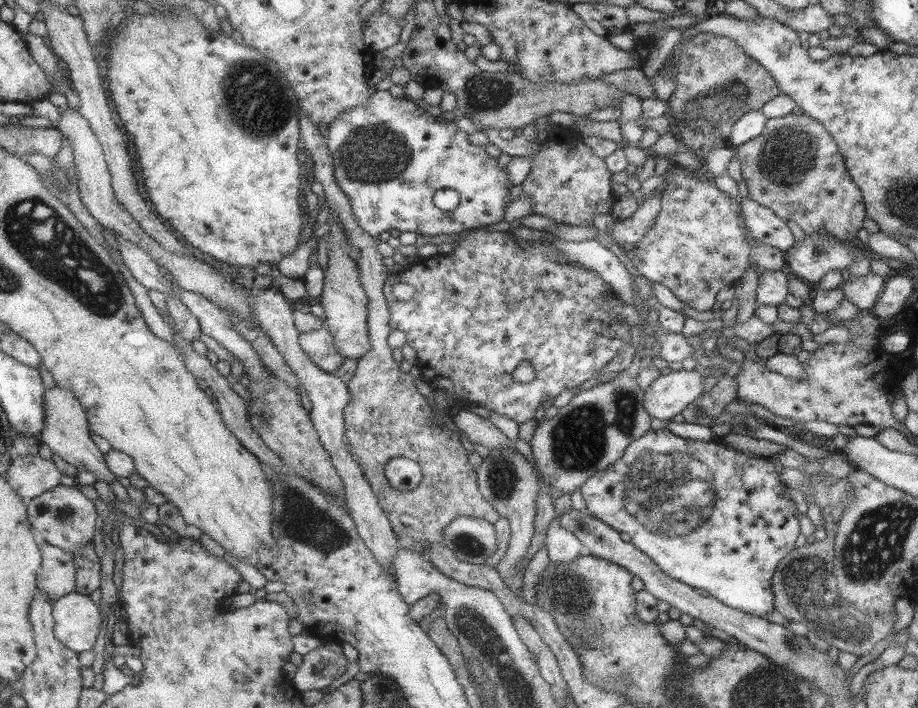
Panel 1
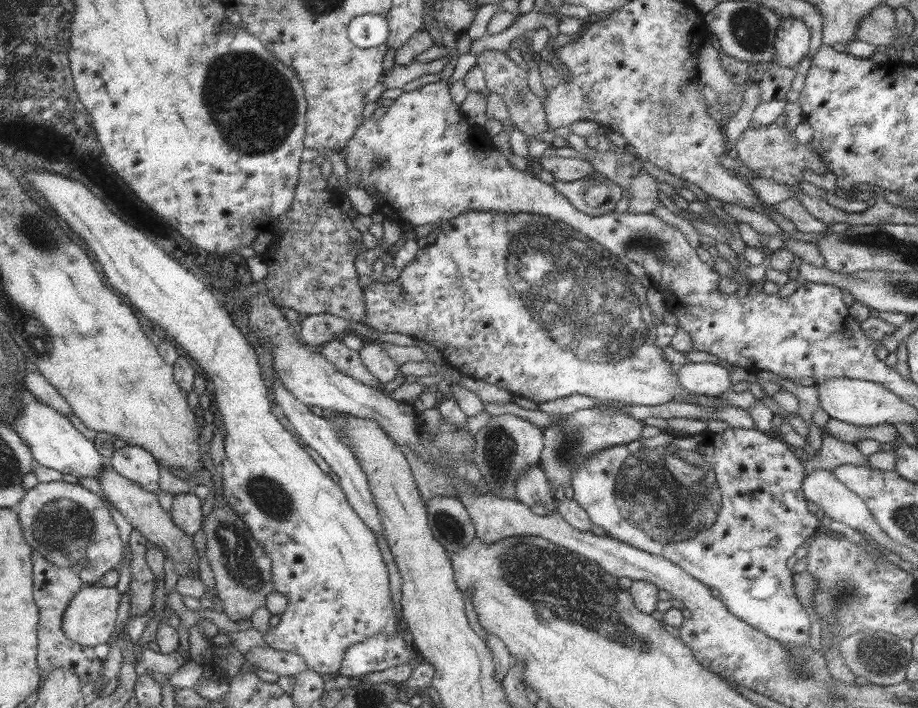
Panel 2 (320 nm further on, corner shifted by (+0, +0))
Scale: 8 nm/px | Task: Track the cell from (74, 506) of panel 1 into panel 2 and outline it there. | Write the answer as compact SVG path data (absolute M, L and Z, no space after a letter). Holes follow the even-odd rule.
M50 481L38 483L21 499L17 507L25 538L35 551L41 553L59 568L72 568L85 582L85 586L99 582L109 570L115 570L125 554L119 528L111 516L107 500L87 490L77 481Z

